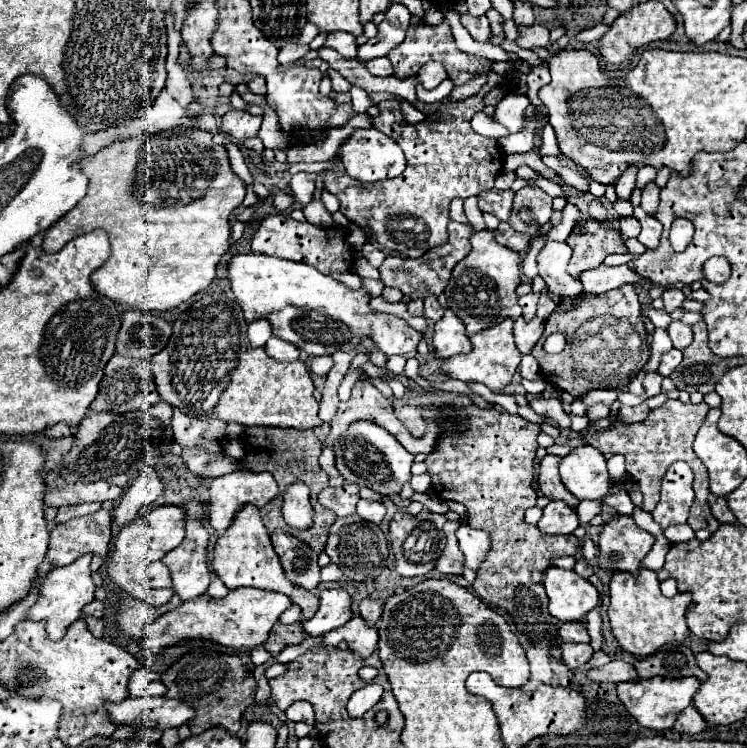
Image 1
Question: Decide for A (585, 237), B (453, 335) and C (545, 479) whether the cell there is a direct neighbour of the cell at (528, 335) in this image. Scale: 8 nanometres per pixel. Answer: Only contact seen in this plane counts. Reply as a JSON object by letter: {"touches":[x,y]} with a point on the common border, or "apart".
{"A":"apart","B":"apart","C":"apart"}

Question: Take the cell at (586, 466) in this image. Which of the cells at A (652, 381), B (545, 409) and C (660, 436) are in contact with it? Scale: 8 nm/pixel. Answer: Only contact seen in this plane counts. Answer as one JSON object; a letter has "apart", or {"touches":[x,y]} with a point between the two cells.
{"A":"apart","B":"apart","C":{"touches":[598,449]}}

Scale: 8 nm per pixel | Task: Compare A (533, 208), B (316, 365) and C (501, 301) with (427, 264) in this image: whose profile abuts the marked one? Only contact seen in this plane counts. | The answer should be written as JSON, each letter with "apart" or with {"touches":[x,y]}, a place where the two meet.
{"A":"apart","B":"apart","C":{"touches":[459,261]}}

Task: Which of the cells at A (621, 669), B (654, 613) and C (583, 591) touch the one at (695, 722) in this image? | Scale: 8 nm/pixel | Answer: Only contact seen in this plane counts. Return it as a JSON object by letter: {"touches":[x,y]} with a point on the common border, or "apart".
{"A":"apart","B":"apart","C":"apart"}

